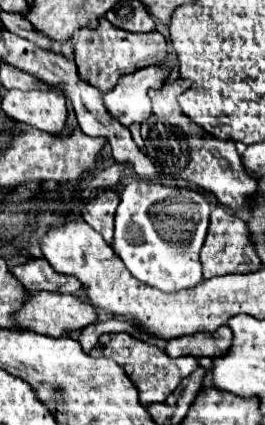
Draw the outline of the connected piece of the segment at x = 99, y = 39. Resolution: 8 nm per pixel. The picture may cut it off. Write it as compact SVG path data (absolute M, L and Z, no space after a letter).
M105 17L99 21L97 29L79 29L75 37L75 63L79 67L79 75L101 91L111 89L123 73L133 73L137 69L163 63L165 57L167 39L159 31L129 33L113 27Z

